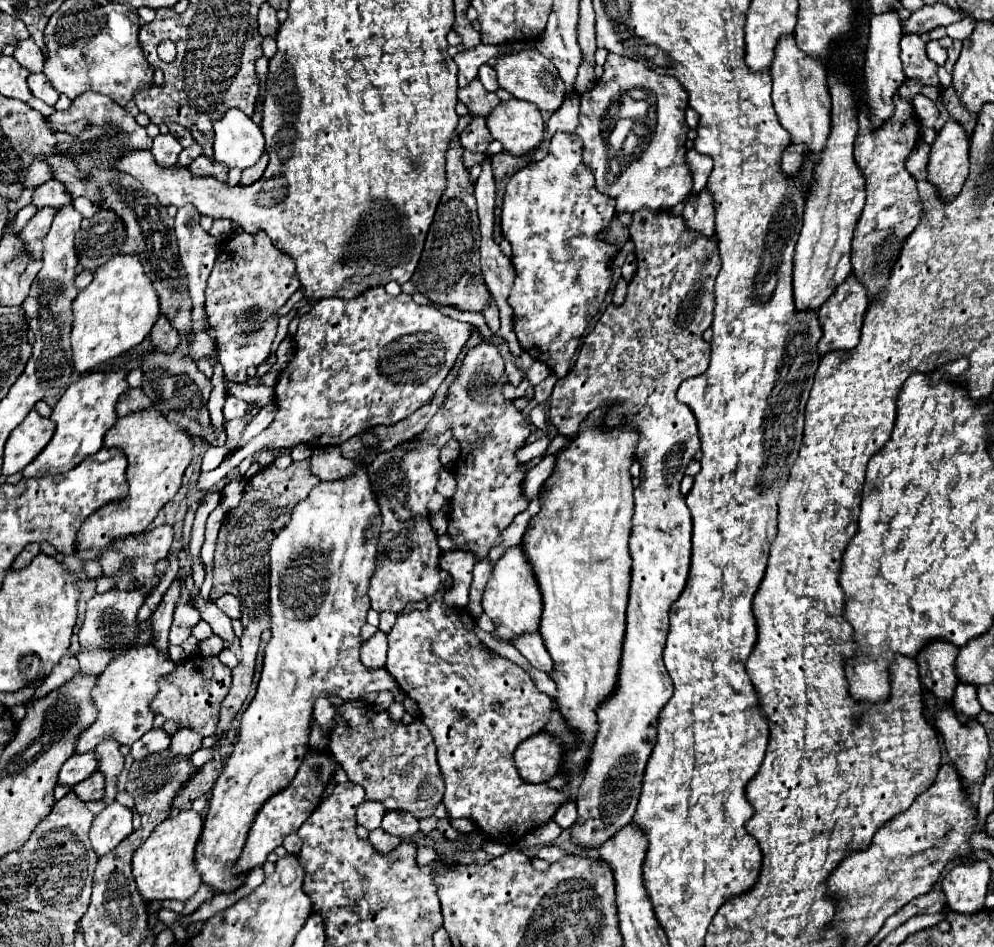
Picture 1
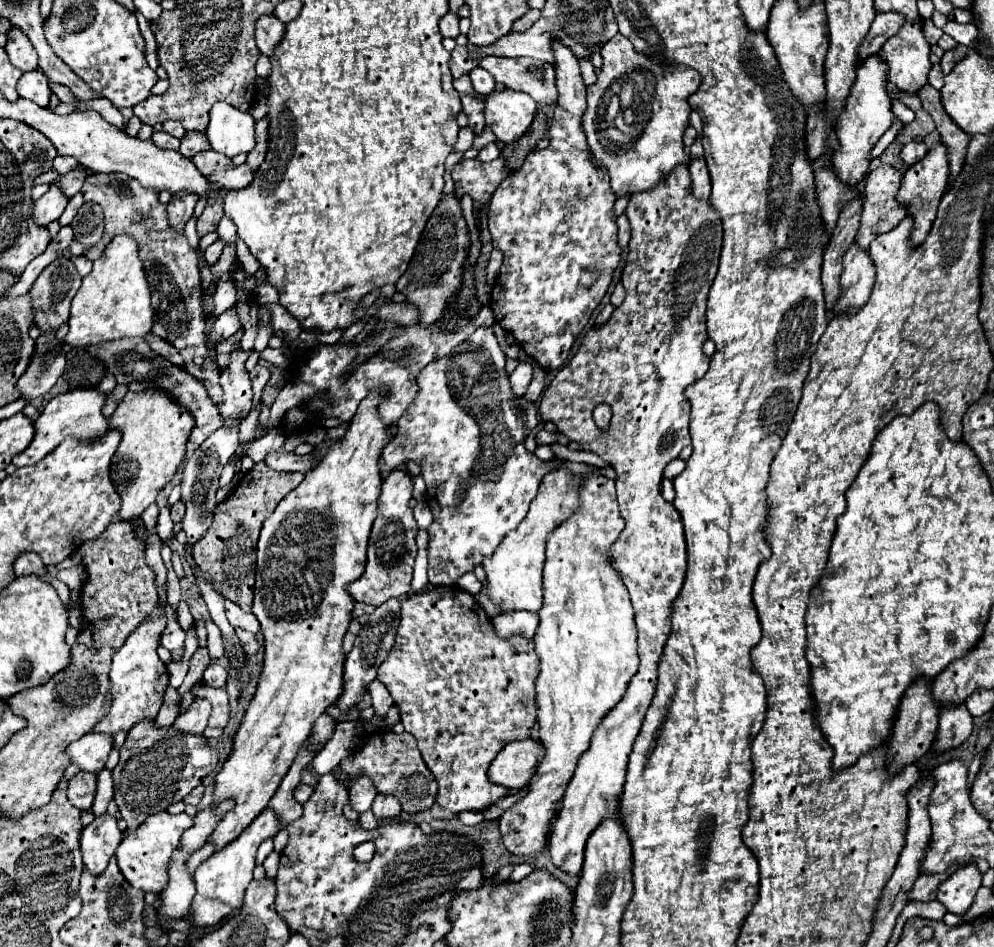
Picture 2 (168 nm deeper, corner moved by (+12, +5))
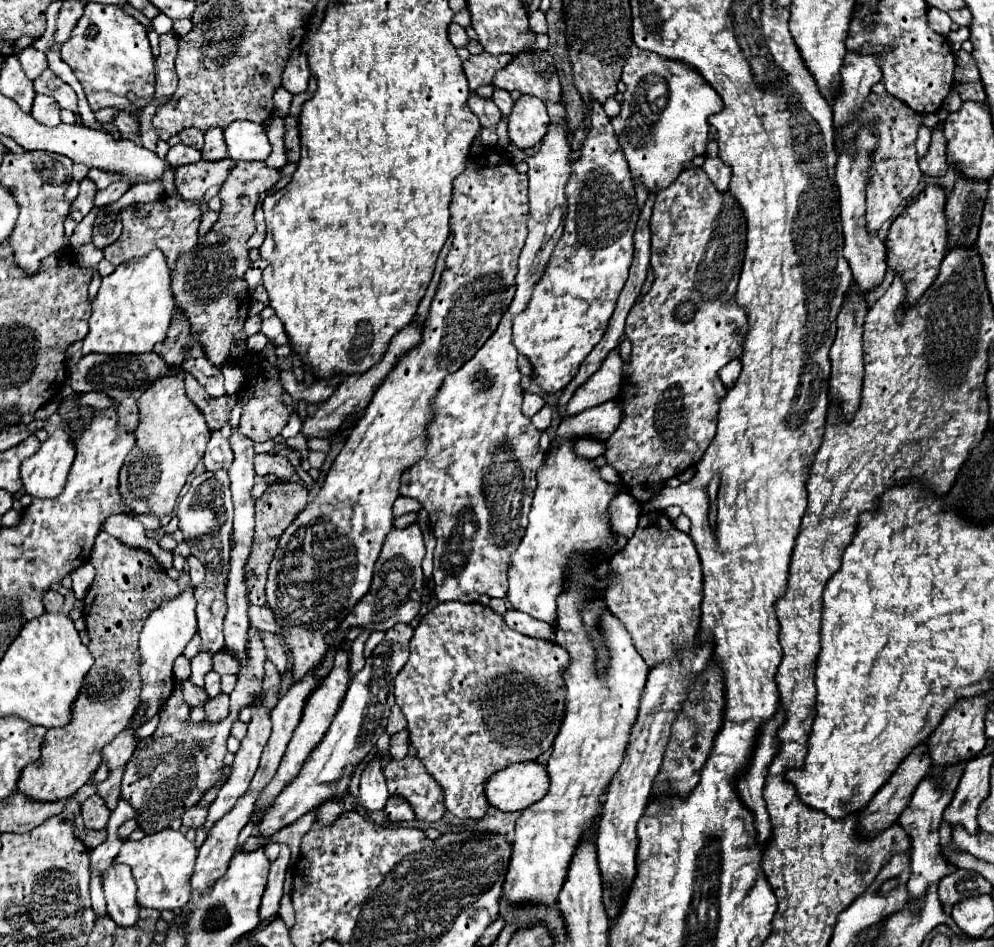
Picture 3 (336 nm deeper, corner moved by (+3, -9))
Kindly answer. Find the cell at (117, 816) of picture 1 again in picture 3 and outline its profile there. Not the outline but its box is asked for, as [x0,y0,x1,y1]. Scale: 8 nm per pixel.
[103,862,139,926]

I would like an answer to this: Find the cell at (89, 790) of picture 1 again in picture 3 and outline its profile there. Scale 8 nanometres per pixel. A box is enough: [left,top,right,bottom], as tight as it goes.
[81,794,109,830]

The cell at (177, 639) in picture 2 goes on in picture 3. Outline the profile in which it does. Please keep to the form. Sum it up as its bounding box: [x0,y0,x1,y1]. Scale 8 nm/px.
[173,654,191,680]

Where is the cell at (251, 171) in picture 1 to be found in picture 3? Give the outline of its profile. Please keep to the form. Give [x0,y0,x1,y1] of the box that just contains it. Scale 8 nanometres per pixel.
[285,116,299,162]

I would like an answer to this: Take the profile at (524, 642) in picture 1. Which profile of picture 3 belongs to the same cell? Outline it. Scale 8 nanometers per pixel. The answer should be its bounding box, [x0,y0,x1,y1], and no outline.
[503,610,555,642]

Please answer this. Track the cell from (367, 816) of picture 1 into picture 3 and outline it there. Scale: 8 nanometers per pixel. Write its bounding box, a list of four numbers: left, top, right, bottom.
[359,758,389,812]

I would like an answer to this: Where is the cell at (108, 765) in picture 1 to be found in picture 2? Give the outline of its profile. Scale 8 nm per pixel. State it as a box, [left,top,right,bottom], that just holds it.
[92,770,114,816]

